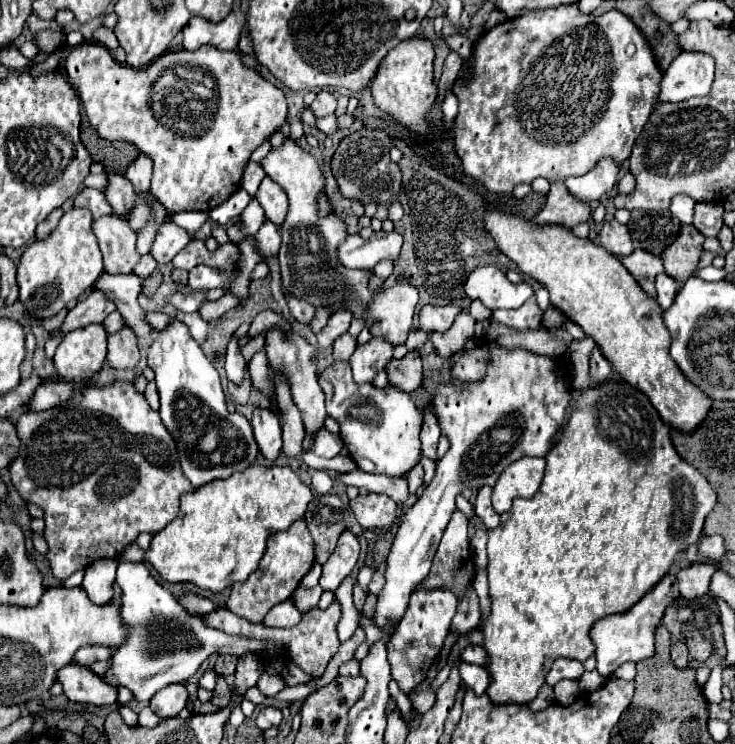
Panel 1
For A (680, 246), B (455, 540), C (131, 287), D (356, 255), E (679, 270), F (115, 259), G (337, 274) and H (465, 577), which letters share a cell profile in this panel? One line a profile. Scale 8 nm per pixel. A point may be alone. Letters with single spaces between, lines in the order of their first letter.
A E
B H
C
D
F
G

